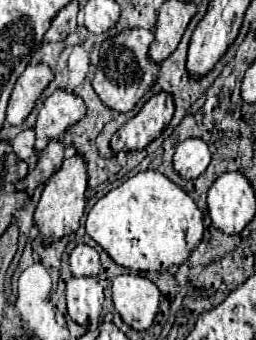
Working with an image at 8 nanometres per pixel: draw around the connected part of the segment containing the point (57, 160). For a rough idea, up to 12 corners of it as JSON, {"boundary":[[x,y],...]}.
{"boundary":[[51,140],[39,154],[35,170],[17,184],[33,192],[61,168],[65,146]]}

